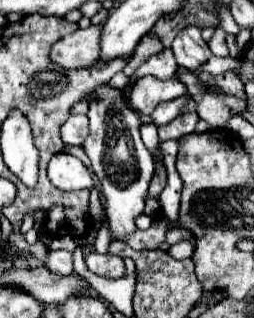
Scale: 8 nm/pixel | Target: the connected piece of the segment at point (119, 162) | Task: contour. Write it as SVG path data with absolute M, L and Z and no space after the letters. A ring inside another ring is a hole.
M109 85L97 87L89 99L89 137L83 143L83 151L91 159L93 173L99 177L109 230L114 237L123 237L137 229L135 219L143 215L151 177L155 173L155 159L139 137L139 117L133 115L123 103L121 91Z

